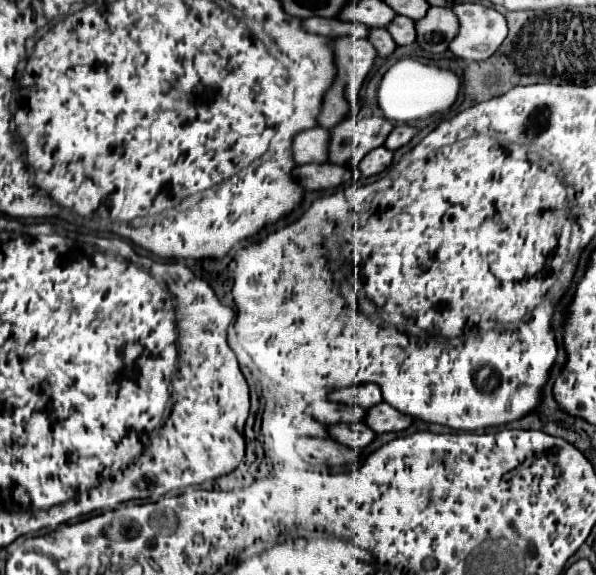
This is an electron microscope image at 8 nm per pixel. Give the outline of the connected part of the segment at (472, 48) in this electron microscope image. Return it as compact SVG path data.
M479 2L455 4L459 18L459 34L449 44L449 50L463 60L487 60L507 38L507 20L501 12Z

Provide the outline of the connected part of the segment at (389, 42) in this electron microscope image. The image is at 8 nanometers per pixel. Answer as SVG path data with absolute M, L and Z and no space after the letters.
M371 28L369 42L373 42L379 56L389 56L397 48L397 44L393 44L393 38L391 38L391 34L387 34L385 28Z

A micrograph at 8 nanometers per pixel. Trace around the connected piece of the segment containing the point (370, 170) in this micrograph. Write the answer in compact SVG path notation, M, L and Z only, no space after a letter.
M377 148L377 150L369 152L369 154L363 158L363 162L355 164L355 168L357 168L363 176L375 176L375 174L383 172L383 170L391 164L391 160L393 160L393 154L391 154L389 150Z

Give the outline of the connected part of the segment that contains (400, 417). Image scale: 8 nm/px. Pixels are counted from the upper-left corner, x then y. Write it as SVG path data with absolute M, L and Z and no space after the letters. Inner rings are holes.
M381 402L381 404L373 406L373 410L367 410L367 418L365 418L365 424L371 430L375 430L377 434L401 432L401 430L409 428L411 422L413 422L411 416L405 416L403 412L395 410L387 402Z

